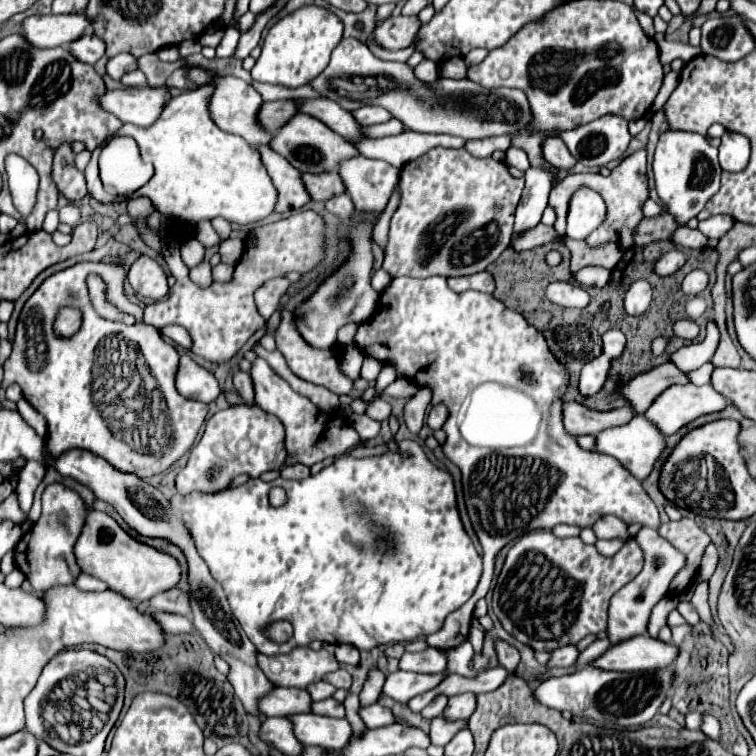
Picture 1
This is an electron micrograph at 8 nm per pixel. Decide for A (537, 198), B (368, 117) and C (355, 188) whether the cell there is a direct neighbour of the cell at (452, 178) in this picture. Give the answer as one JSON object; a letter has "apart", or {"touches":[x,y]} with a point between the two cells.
{"A":{"touches":[516,206]},"B":"apart","C":{"touches":[398,179]}}

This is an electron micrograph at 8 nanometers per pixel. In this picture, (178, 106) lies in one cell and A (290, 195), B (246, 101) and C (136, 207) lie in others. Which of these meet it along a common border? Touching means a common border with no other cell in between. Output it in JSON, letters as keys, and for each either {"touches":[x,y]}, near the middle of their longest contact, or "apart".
{"A":{"touches":[270,177]},"B":{"touches":[221,128]},"C":{"touches":[150,200]}}

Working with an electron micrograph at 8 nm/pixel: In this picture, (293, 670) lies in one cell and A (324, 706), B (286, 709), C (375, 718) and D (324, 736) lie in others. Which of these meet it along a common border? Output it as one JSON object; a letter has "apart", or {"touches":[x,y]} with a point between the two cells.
{"A":"apart","B":{"touches":[291,687]},"C":"apart","D":"apart"}

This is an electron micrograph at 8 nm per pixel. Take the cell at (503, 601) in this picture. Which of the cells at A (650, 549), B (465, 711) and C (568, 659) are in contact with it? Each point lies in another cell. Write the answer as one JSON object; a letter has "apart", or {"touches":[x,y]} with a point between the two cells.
{"A":{"touches":[628,582]},"B":"apart","C":{"touches":[562,646]}}

